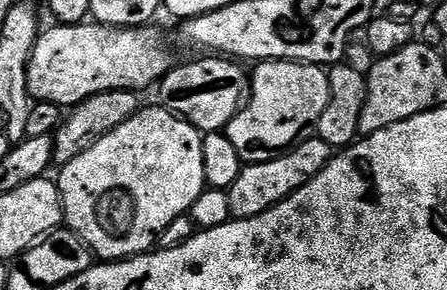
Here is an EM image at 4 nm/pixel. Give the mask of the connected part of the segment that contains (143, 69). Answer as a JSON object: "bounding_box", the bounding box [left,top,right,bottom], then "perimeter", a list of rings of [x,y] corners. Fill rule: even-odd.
{"bounding_box":[27,24,175,108],"perimeter":[[[53,24],[50,30],[42,29],[37,35],[37,43],[31,52],[27,68],[27,88],[30,99],[37,102],[50,102],[62,108],[78,106],[83,100],[108,90],[131,90],[141,92],[144,86],[160,83],[173,69],[175,59],[167,43],[161,39],[156,25],[144,26],[103,26],[82,24],[63,26]]]}

